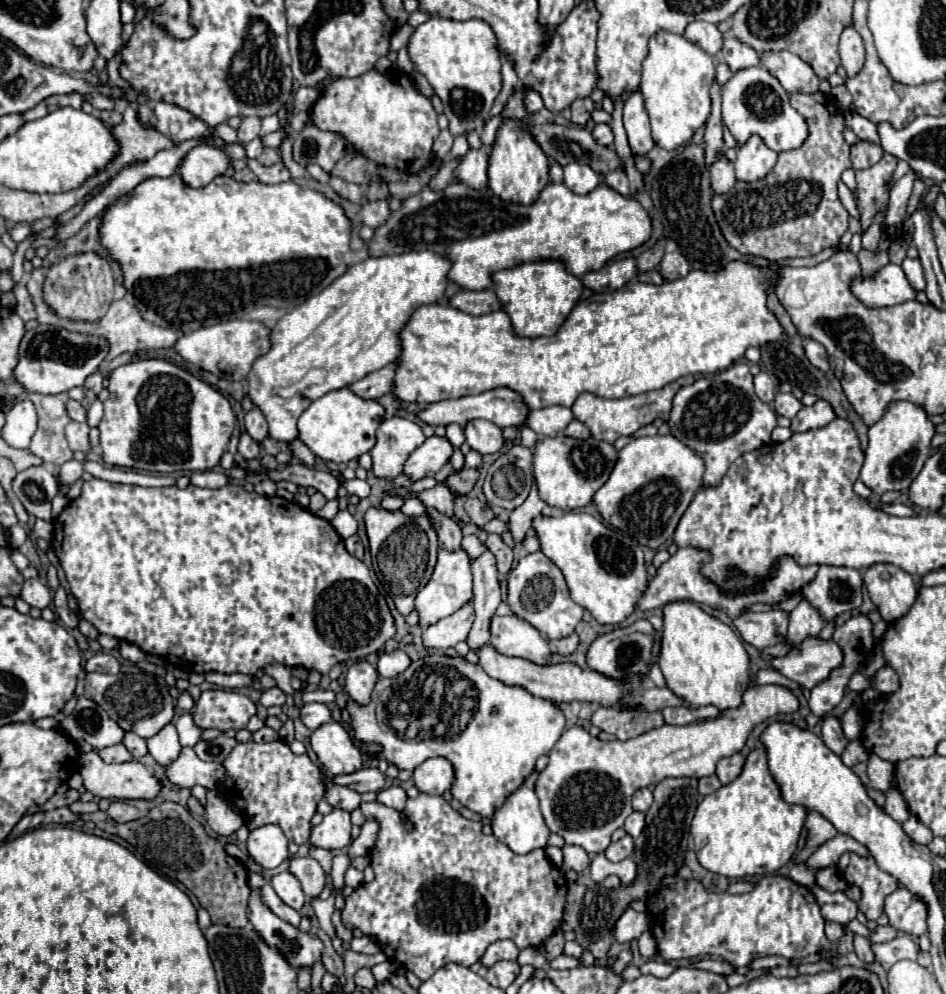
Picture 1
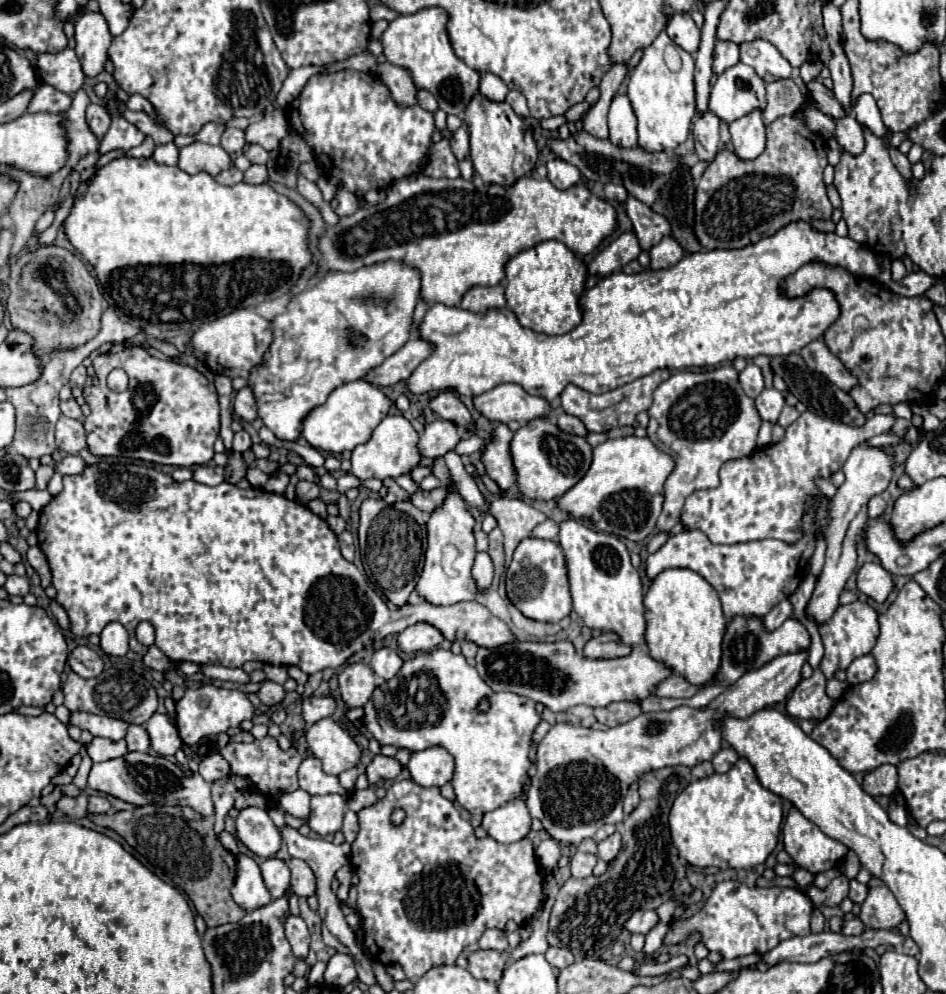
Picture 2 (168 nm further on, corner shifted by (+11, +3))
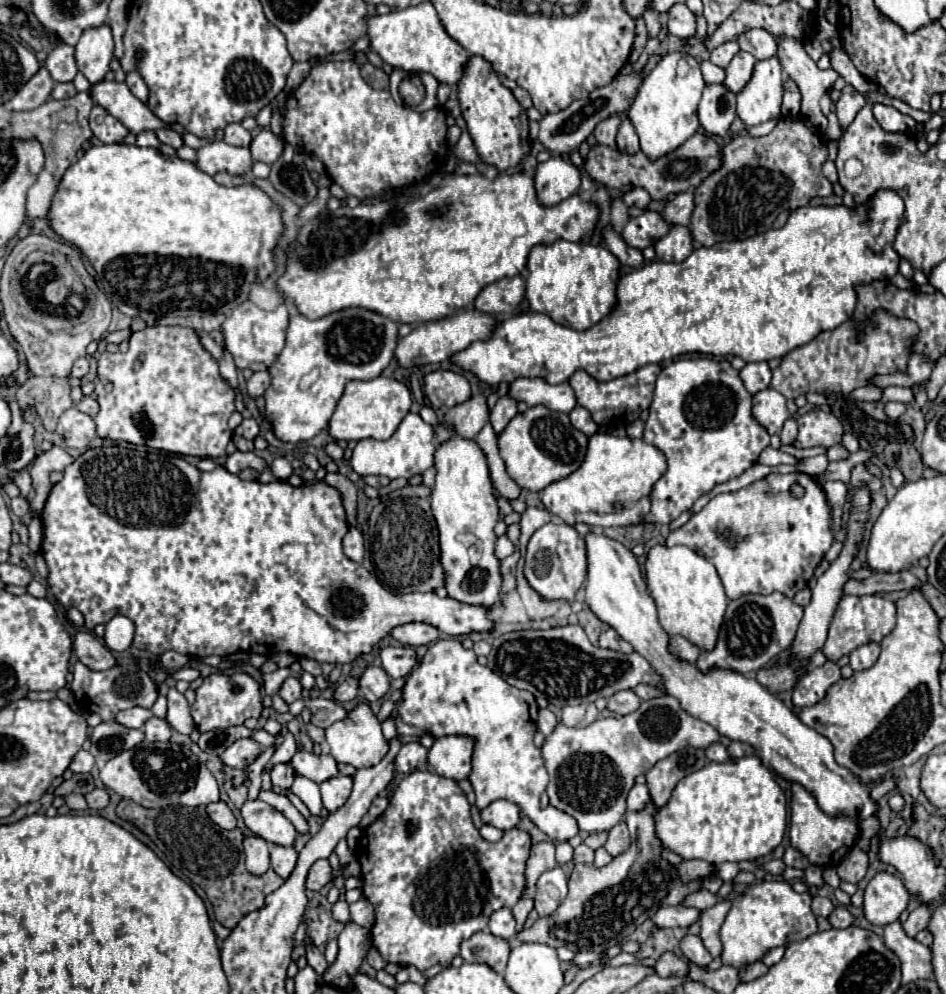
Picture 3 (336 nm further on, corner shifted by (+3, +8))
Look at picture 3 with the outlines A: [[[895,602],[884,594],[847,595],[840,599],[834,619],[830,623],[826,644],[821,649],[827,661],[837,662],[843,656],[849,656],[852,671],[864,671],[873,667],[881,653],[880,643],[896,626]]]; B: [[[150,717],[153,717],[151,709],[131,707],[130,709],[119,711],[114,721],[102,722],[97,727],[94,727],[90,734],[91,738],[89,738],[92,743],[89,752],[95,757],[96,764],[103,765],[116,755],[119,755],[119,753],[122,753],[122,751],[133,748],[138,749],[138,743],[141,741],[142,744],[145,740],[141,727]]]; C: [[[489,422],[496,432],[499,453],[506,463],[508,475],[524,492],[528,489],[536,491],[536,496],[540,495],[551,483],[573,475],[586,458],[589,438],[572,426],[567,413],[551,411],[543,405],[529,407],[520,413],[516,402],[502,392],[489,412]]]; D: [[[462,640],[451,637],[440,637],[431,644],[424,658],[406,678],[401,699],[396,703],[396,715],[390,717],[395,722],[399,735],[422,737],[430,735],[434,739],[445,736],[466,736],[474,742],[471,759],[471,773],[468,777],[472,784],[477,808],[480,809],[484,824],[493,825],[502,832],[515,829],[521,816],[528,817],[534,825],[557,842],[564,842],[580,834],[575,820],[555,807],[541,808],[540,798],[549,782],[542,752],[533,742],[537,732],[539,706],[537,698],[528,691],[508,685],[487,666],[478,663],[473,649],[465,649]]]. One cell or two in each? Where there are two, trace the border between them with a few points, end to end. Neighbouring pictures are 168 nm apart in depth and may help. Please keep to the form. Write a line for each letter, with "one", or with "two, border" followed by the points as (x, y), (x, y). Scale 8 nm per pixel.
A: two, border (879, 644), (875, 641), (867, 642), (855, 648), (849, 655)
B: two, border (114, 720), (128, 728), (140, 729)
C: two, border (519, 412), (508, 424), (497, 436)
D: two, border (480, 810), (493, 800), (504, 798), (514, 802), (522, 814)

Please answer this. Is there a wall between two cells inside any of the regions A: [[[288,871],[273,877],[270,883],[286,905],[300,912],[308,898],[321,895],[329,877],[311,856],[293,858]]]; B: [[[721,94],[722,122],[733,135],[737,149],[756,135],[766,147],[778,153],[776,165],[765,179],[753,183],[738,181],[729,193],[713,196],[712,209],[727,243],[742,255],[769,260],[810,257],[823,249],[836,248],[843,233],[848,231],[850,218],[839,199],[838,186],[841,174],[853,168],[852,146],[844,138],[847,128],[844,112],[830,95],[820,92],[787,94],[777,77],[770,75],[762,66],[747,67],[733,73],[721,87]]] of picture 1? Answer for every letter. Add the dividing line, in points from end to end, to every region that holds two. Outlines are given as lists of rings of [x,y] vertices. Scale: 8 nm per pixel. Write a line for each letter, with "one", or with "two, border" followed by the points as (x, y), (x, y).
A: two, border (289, 872), (298, 881), (307, 898)
B: two, border (789, 94), (789, 102), (804, 118), (808, 134), (800, 147), (778, 154)

